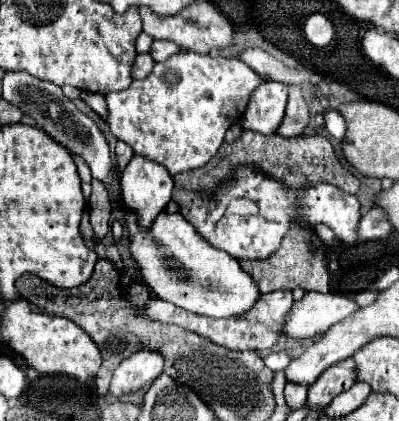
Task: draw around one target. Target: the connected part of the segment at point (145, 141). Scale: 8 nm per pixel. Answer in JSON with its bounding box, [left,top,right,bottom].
[106,52,262,176]

